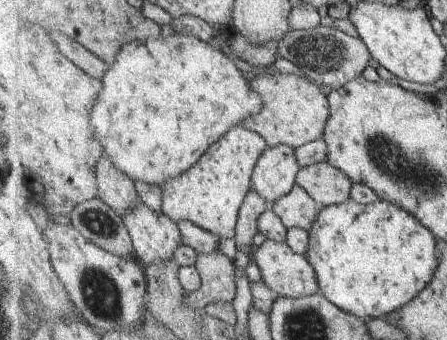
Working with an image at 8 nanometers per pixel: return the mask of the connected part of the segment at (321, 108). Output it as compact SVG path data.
M295 69L293 73L279 73L279 71L275 71L273 74L258 74L250 78L250 83L263 97L264 106L259 114L246 118L243 125L249 130L262 134L263 138L266 138L266 143L269 147L289 145L294 149L298 149L307 143L324 138L324 130L330 118L330 97L323 94L323 90L317 86L315 81L303 74L299 74Z

